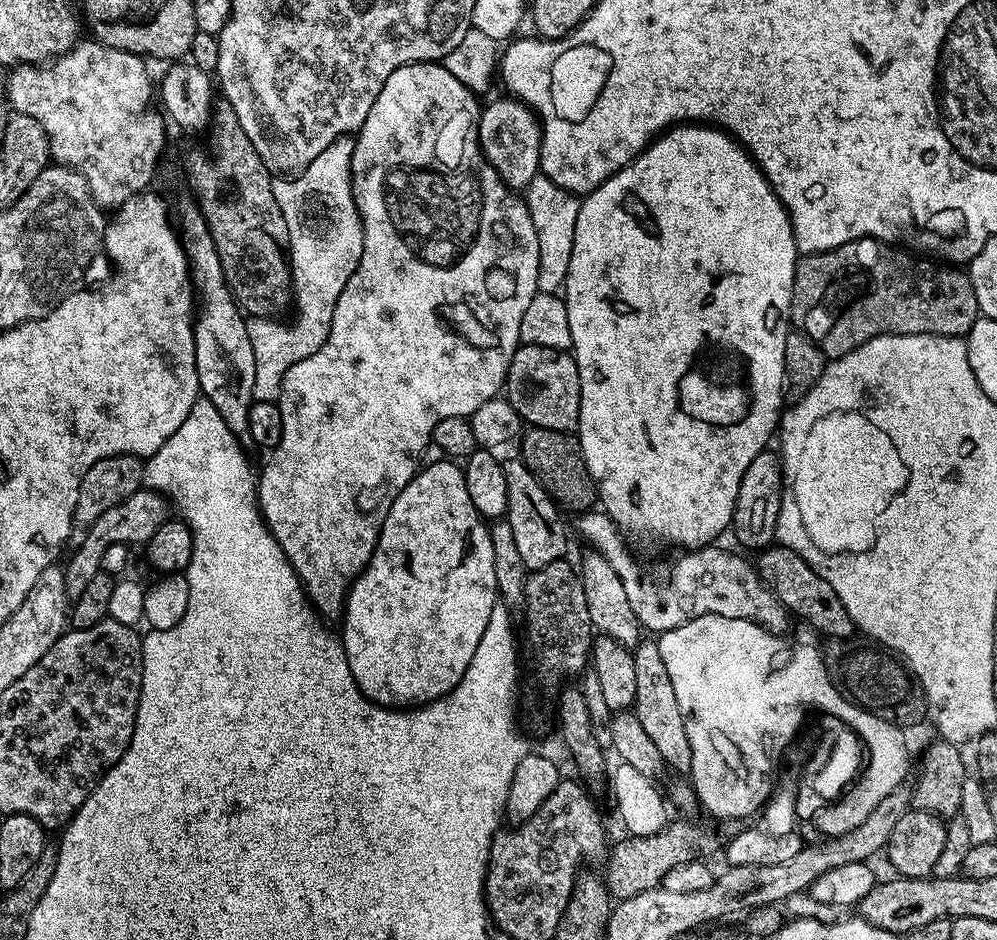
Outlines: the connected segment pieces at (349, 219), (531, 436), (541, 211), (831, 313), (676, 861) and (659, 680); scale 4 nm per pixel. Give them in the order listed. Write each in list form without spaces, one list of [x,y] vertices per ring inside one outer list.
[[[339,136],[310,166],[291,178],[276,178],[272,181],[274,198],[278,198],[278,206],[282,210],[282,218],[286,218],[288,231],[288,259],[292,269],[292,298],[296,321],[293,324],[280,324],[276,318],[252,318],[248,320],[250,346],[254,346],[254,394],[253,401],[279,401],[282,382],[286,370],[294,366],[294,362],[302,362],[302,358],[310,358],[326,342],[330,334],[330,322],[334,318],[334,306],[338,302],[338,294],[346,290],[346,282],[350,282],[350,274],[358,270],[358,262],[362,258],[364,245],[364,227],[358,214],[358,206],[352,197],[352,155],[355,139],[352,136]]]
[[[529,427],[521,435],[521,442],[521,460],[561,507],[568,506],[580,514],[597,507],[596,483],[592,481],[590,470],[581,454],[579,441],[571,433]]]
[[[538,174],[530,182],[528,188],[523,189],[522,199],[530,210],[530,222],[534,222],[534,234],[538,240],[538,282],[537,289],[542,292],[559,293],[564,286],[564,279],[570,270],[570,254],[574,254],[574,226],[578,222],[580,200],[577,193],[568,192],[558,186],[550,178]]]
[[[864,236],[860,240],[849,240],[837,248],[826,248],[801,255],[796,261],[796,273],[794,274],[794,286],[792,287],[792,310],[790,320],[801,333],[808,336],[824,352],[828,358],[845,356],[850,354],[858,346],[870,342],[879,336],[909,336],[910,334],[930,334],[931,336],[958,336],[967,337],[970,326],[980,316],[978,298],[974,294],[974,286],[970,282],[967,271],[956,266],[949,266],[944,262],[937,262],[932,258],[921,258],[911,251],[900,246],[884,243],[882,240],[874,240],[871,236]]]
[[[688,818],[676,819],[669,821],[662,831],[653,835],[625,836],[626,838],[618,841],[613,849],[612,847],[609,849],[604,881],[613,899],[622,901],[657,888],[666,874],[676,866],[707,859],[708,855],[716,850],[718,852],[725,845],[726,838],[718,831],[700,824],[696,825],[688,821],[691,820]]]
[[[652,638],[641,639],[636,645],[632,657],[636,671],[636,693],[634,694],[634,711],[638,722],[642,722],[642,730],[654,741],[654,746],[662,753],[665,765],[676,772],[684,774],[692,771],[692,755],[690,754],[690,738],[686,738],[686,726],[682,718],[682,710],[678,710],[678,698],[674,694],[674,685],[670,682],[670,674],[666,671],[666,662],[662,662],[660,645]]]

